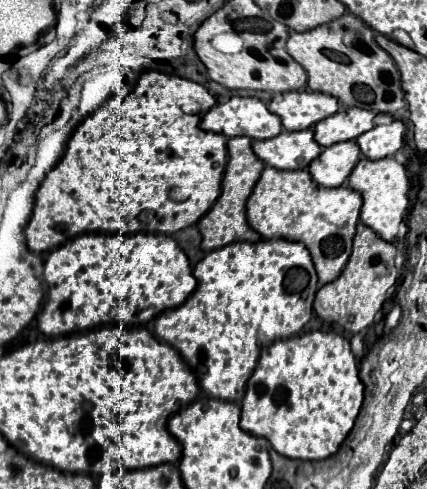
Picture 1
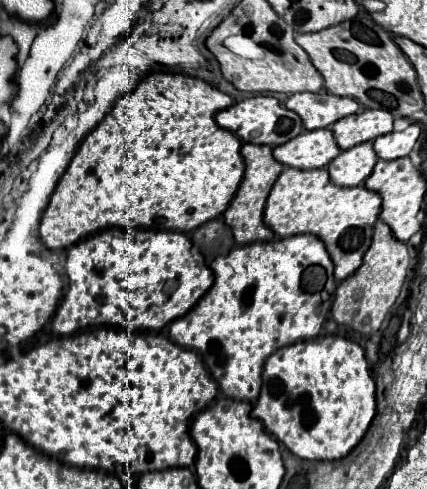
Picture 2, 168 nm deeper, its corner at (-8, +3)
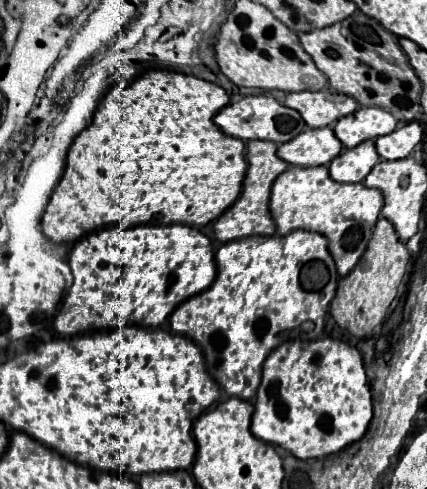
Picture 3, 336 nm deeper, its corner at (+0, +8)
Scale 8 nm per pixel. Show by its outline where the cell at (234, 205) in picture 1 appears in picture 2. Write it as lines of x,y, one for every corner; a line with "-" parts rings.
246,143
246,145
242,145
242,157
246,163
244,179
238,187
236,197
224,211
224,219
232,227
234,239
238,245
246,245
246,243
254,243
254,241
270,241
270,239
274,239
274,231
270,227
266,227
266,223
264,223
264,205
266,205
266,199
270,195
274,181
284,171
284,165
274,159
272,147
268,147
268,145

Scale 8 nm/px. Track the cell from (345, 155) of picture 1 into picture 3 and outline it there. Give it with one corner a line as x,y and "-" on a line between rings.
366,140
356,148
344,148
336,160
330,162
330,178
336,182
362,182
372,166
380,160
374,140

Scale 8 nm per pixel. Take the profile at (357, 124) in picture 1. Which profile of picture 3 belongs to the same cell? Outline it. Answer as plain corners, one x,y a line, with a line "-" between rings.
358,108
334,124
334,134
346,148
354,148
364,140
390,134
396,126
398,120
382,108

